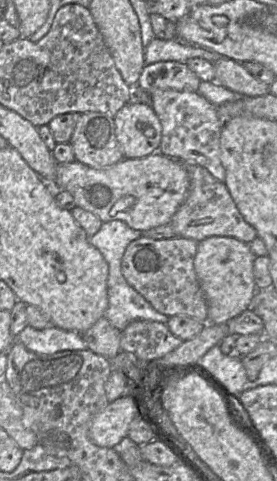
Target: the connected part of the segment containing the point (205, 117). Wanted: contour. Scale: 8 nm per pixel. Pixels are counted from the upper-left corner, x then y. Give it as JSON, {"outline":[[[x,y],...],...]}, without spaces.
{"outline":[[[157,89],[150,94],[150,105],[162,126],[159,153],[183,163],[201,166],[219,182],[224,183],[226,172],[220,151],[224,122],[216,107],[197,92]]]}

